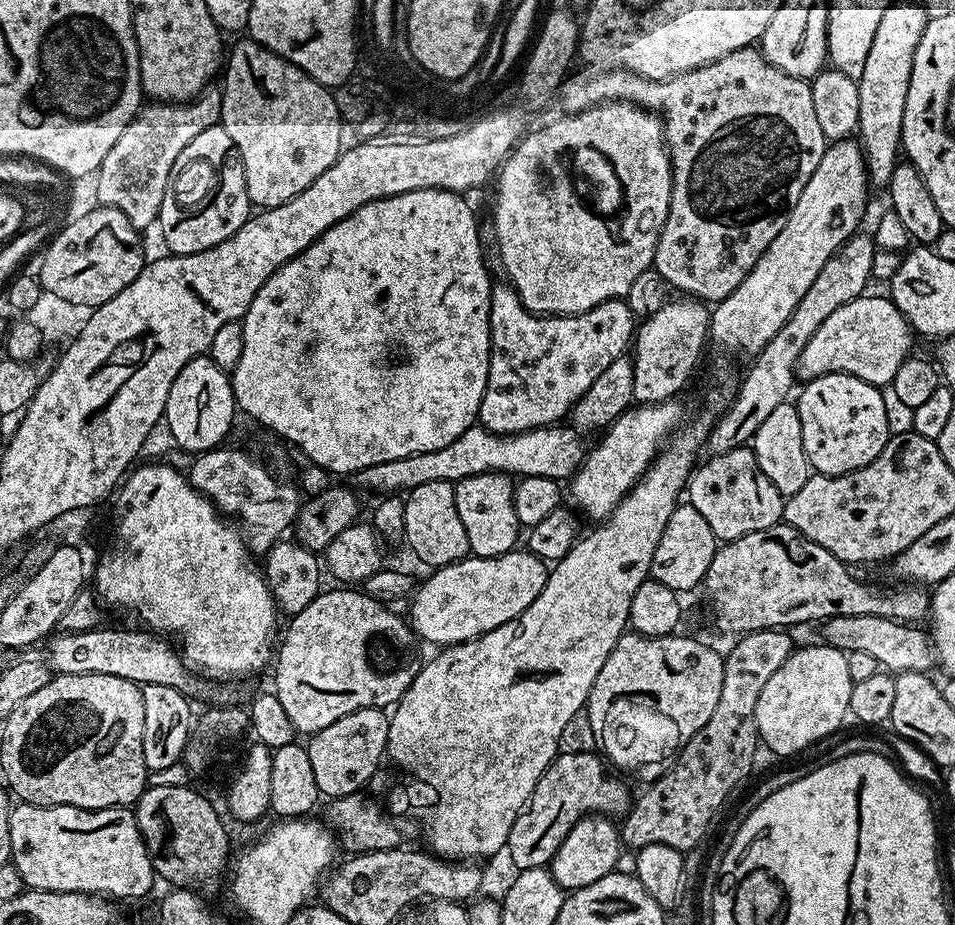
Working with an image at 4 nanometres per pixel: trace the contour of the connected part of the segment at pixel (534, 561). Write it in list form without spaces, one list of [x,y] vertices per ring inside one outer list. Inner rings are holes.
[[[513,550],[497,556],[470,554],[465,560],[437,568],[428,574],[432,576],[426,577],[424,585],[421,583],[411,597],[411,600],[413,599],[412,616],[410,615],[412,631],[421,641],[429,640],[432,644],[440,644],[436,646],[451,646],[462,644],[466,640],[477,640],[482,634],[518,618],[518,614],[522,614],[522,610],[526,610],[526,606],[530,606],[534,598],[542,594],[542,586],[546,586],[549,571],[549,565],[545,561],[527,550]]]

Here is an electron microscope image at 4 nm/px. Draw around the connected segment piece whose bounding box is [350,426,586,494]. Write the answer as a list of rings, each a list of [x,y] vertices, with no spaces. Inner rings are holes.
[[[473,426],[466,430],[466,434],[454,438],[450,446],[442,446],[442,450],[410,454],[394,462],[378,462],[378,466],[366,466],[351,473],[350,480],[353,480],[351,483],[357,489],[382,492],[380,494],[400,494],[426,482],[439,480],[459,482],[468,476],[477,476],[483,472],[515,474],[520,478],[545,476],[551,480],[564,482],[576,475],[586,457],[584,440],[580,437],[583,435],[575,427],[564,427],[545,426],[534,428],[530,432],[497,435],[483,426]]]

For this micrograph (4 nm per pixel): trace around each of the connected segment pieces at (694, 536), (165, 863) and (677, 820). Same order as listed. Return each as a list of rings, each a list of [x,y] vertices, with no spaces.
[[[677,503],[674,514],[670,514],[670,522],[666,522],[666,530],[662,530],[662,538],[658,538],[658,546],[654,549],[651,579],[662,582],[662,586],[670,586],[670,590],[678,594],[685,594],[691,588],[699,589],[710,570],[710,562],[717,547],[716,535],[714,530],[710,530],[706,518],[702,518],[702,514],[698,514],[692,504]]]
[[[187,783],[178,786],[149,786],[145,788],[139,800],[134,805],[136,825],[148,847],[152,859],[152,869],[162,881],[169,880],[176,888],[195,889],[195,884],[204,884],[212,880],[229,863],[228,860],[228,832],[216,813],[216,808],[200,792],[188,788]]]
[[[778,628],[746,632],[726,652],[722,698],[718,698],[710,722],[706,722],[694,738],[683,741],[678,755],[663,769],[665,772],[637,800],[635,797],[631,801],[623,817],[624,824],[619,825],[621,845],[628,847],[629,844],[632,850],[639,850],[651,844],[665,844],[685,854],[691,853],[691,848],[701,847],[721,811],[719,808],[727,802],[736,783],[752,768],[756,744],[758,748],[758,694],[762,694],[762,686],[770,682],[774,670],[792,656],[794,643],[788,635]]]

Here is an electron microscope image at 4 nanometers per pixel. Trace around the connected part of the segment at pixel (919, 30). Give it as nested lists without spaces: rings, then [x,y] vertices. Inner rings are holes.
[[[923,3],[916,4],[888,4],[882,18],[878,22],[878,30],[874,30],[874,42],[870,42],[870,54],[866,54],[866,66],[862,70],[858,86],[858,114],[860,126],[858,129],[858,143],[864,153],[867,164],[867,179],[874,185],[887,185],[896,169],[898,157],[902,152],[900,135],[902,134],[902,114],[906,114],[906,90],[910,90],[910,70],[914,66],[914,50],[922,38],[930,19],[929,9]]]

